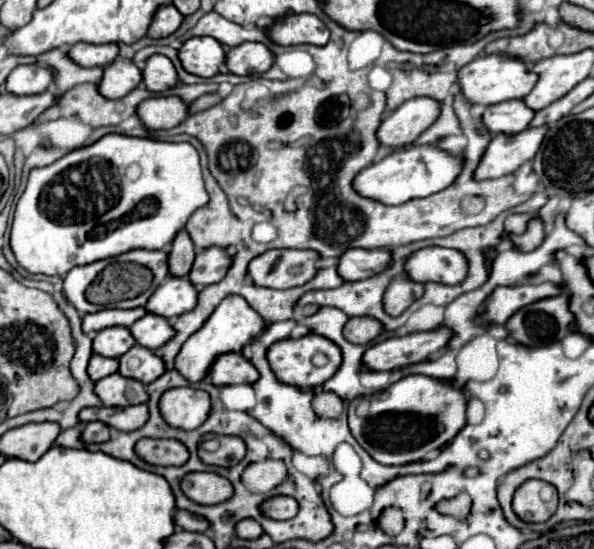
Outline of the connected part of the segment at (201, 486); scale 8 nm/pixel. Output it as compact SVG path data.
M188 473L180 481L184 495L198 505L216 505L232 497L232 483L218 473Z

